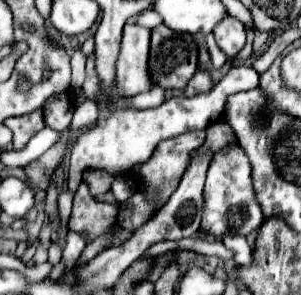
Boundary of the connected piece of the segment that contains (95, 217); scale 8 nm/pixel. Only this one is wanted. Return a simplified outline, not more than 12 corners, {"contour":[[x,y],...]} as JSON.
{"contour":[[83,182],[69,230],[93,242],[115,226],[117,206],[97,202]]}

